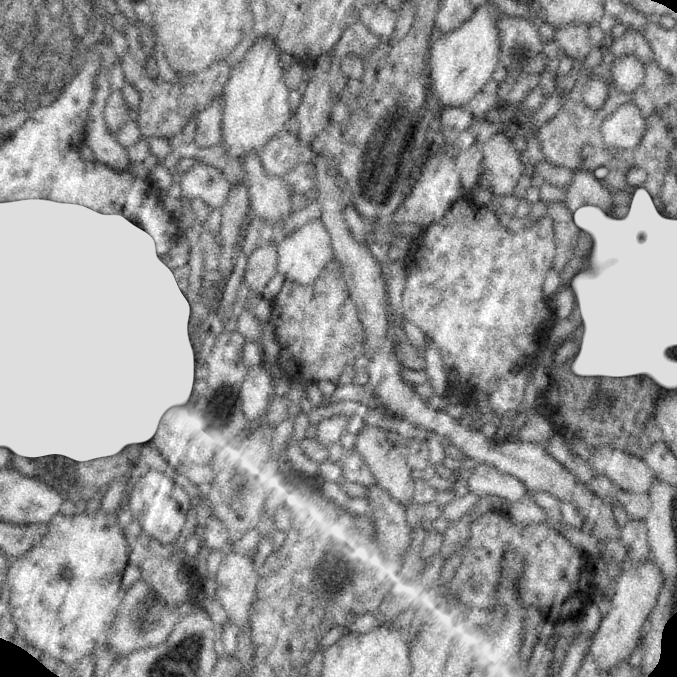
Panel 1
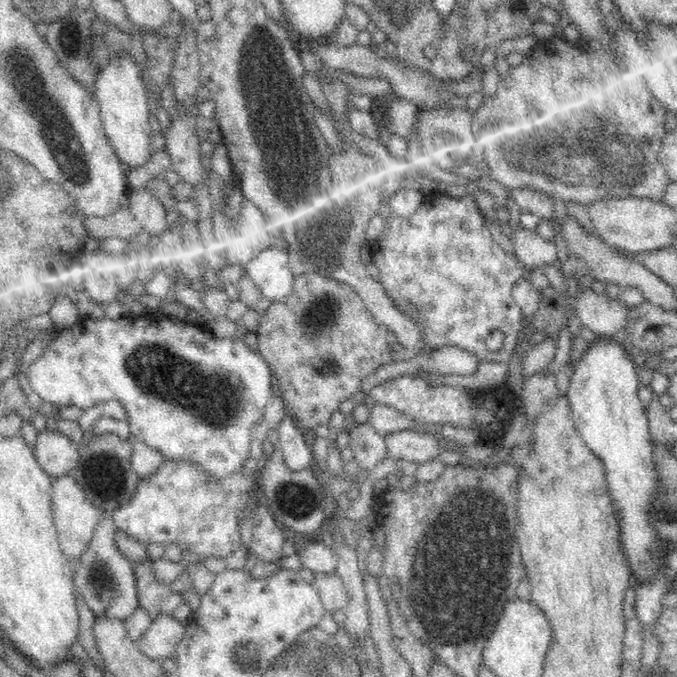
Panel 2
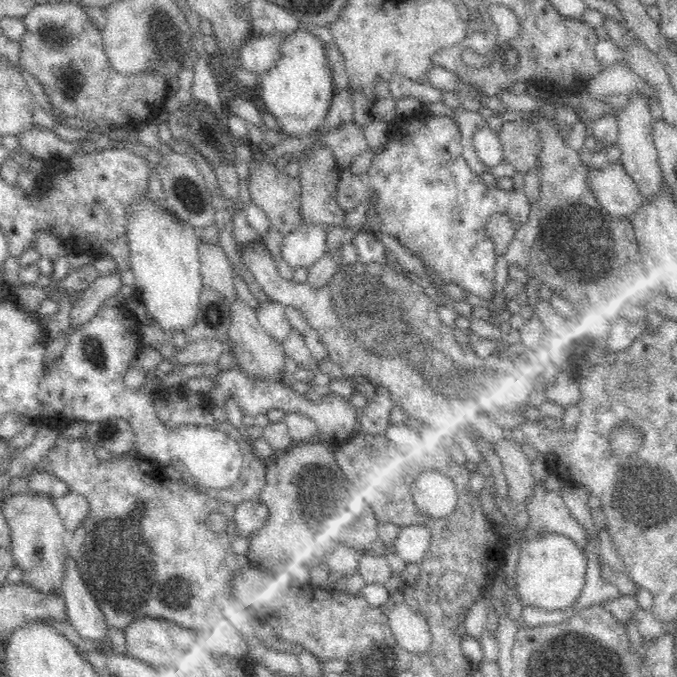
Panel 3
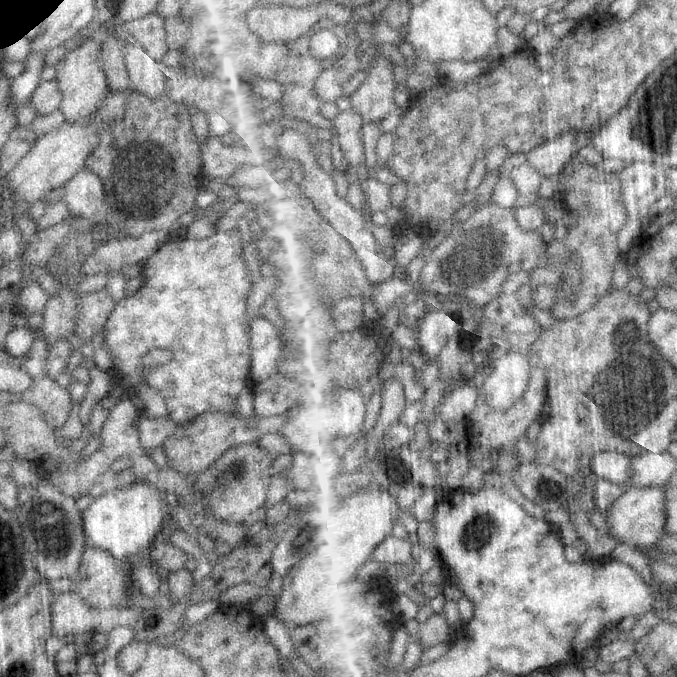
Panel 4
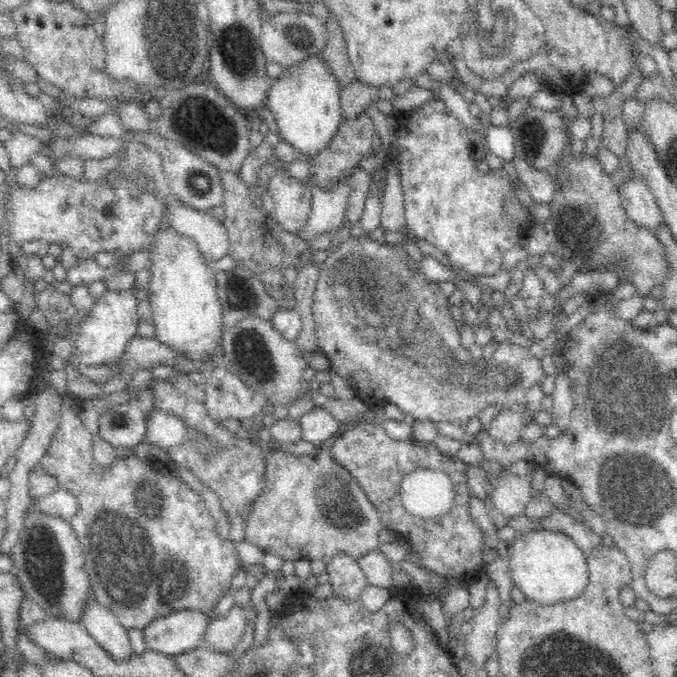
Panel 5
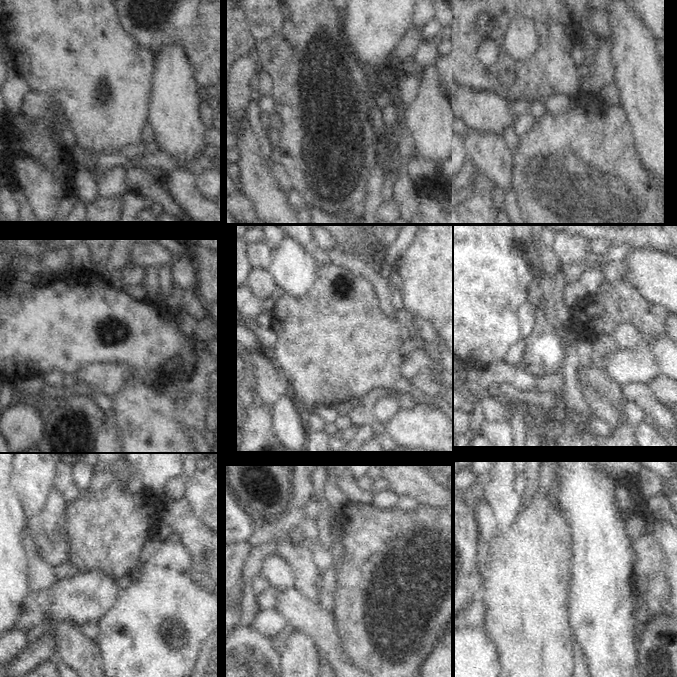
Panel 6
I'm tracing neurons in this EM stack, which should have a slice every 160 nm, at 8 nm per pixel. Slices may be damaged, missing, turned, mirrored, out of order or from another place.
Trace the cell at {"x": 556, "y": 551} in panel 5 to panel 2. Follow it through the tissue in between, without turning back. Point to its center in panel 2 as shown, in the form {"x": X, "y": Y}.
{"x": 515, "y": 655}

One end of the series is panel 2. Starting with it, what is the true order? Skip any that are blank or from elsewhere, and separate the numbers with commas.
2, 6, 1, 4, 3, 5

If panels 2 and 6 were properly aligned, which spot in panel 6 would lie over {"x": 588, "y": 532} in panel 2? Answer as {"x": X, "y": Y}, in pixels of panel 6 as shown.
{"x": 545, "y": 587}

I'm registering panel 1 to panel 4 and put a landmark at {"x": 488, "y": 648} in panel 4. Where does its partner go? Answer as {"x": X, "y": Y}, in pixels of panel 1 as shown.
{"x": 58, "y": 134}

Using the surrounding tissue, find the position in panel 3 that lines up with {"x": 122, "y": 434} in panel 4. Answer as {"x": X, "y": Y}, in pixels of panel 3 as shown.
{"x": 375, "y": 106}

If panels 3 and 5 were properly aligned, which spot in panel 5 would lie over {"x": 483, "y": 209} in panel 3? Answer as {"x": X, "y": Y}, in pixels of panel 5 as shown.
{"x": 489, "y": 204}

